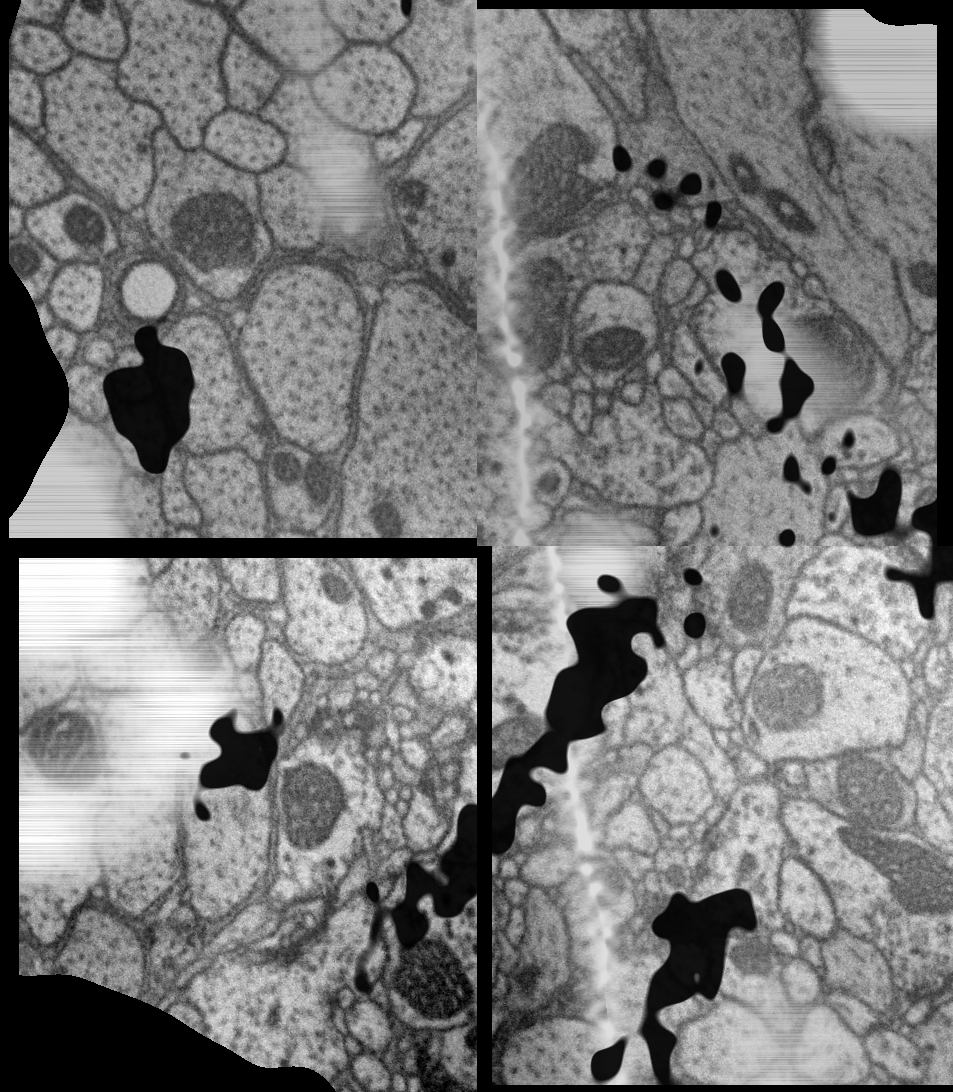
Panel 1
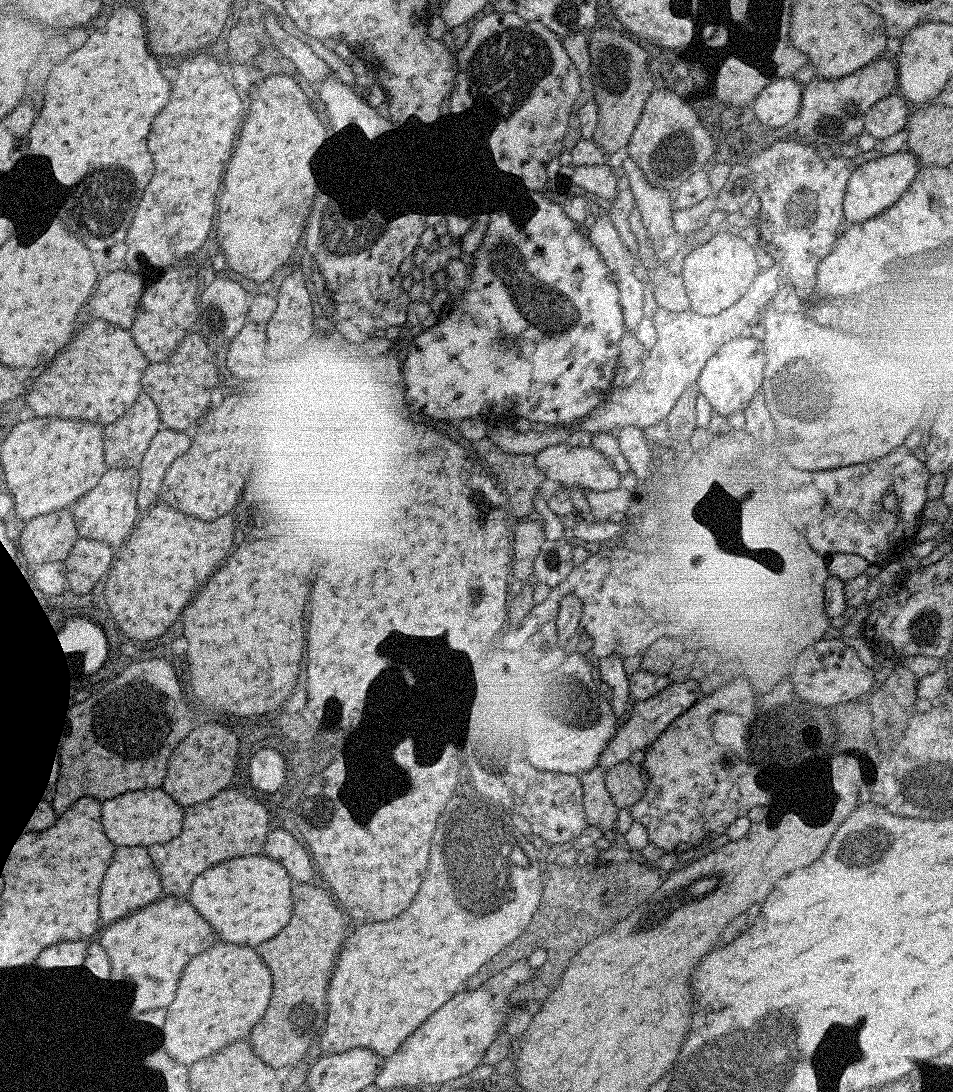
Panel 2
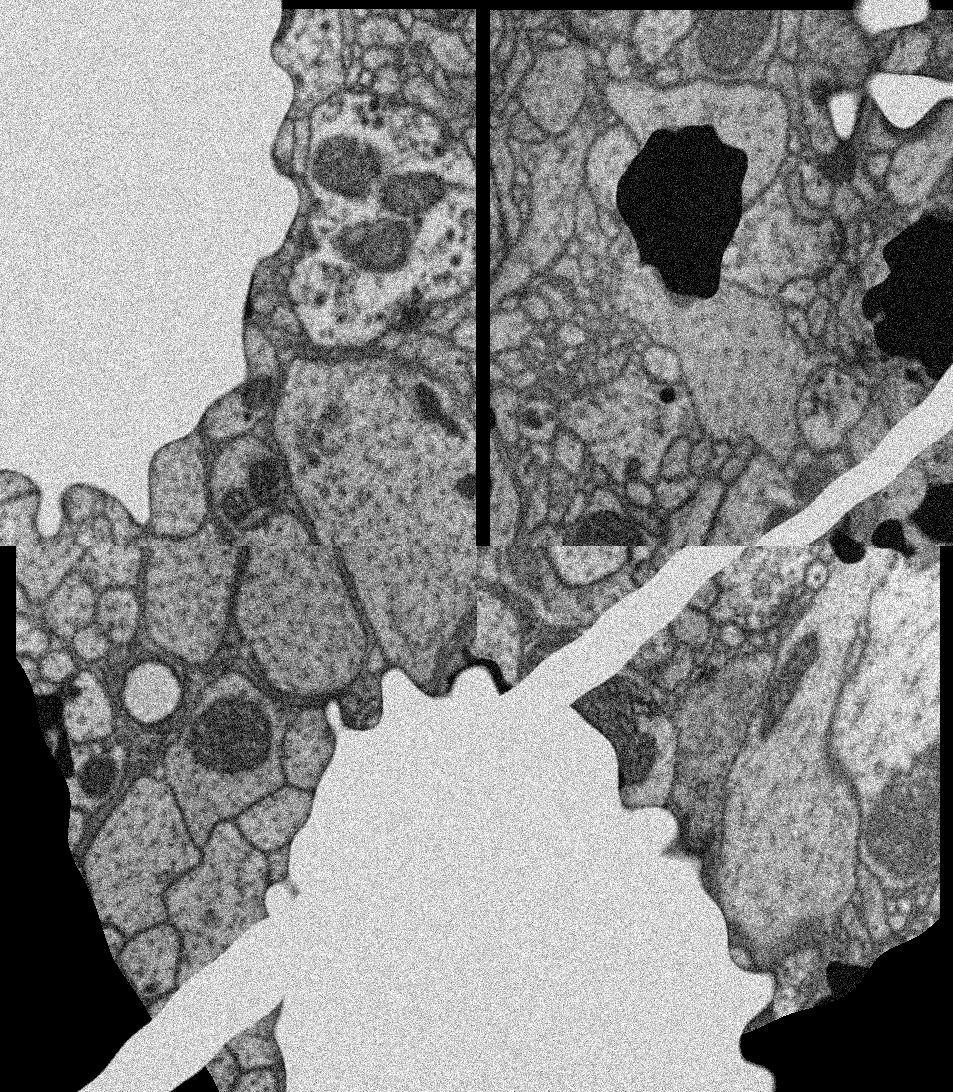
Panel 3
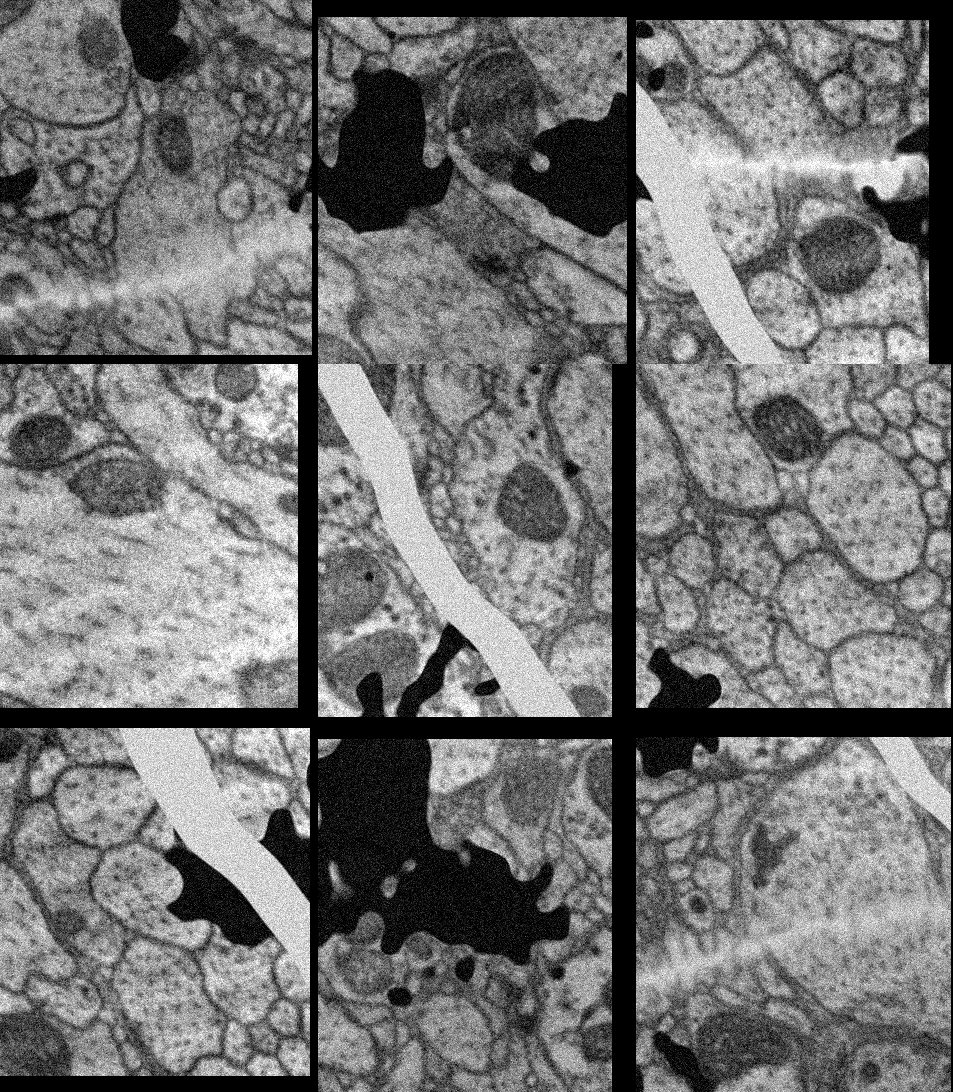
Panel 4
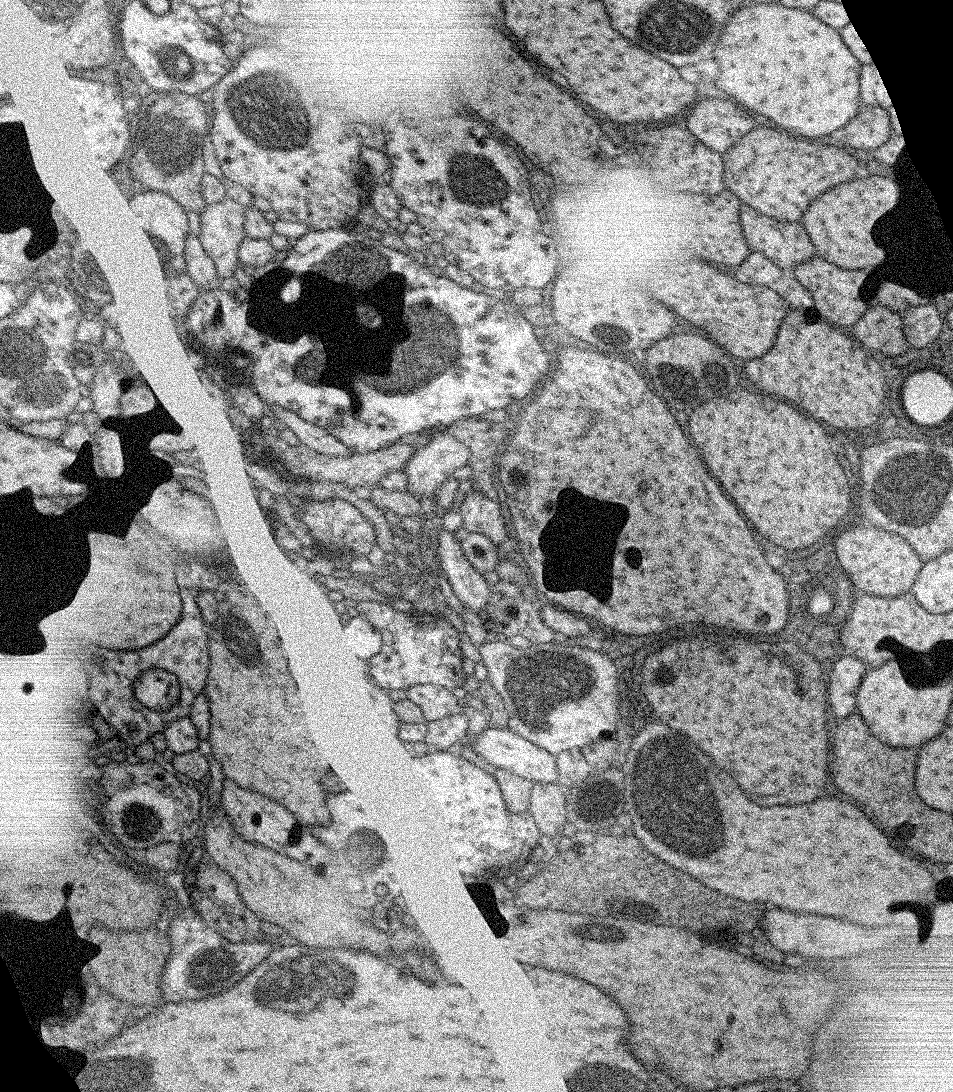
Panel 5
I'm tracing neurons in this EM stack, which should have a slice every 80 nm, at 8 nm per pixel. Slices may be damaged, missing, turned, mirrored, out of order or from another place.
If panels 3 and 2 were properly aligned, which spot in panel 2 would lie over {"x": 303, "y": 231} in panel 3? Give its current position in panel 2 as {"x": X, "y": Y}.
{"x": 442, "y": 300}

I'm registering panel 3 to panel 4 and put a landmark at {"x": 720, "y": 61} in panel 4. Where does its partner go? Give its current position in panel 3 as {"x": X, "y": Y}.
{"x": 187, "y": 520}

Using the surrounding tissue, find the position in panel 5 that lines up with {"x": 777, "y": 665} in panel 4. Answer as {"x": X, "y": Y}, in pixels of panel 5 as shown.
{"x": 757, "y": 251}

